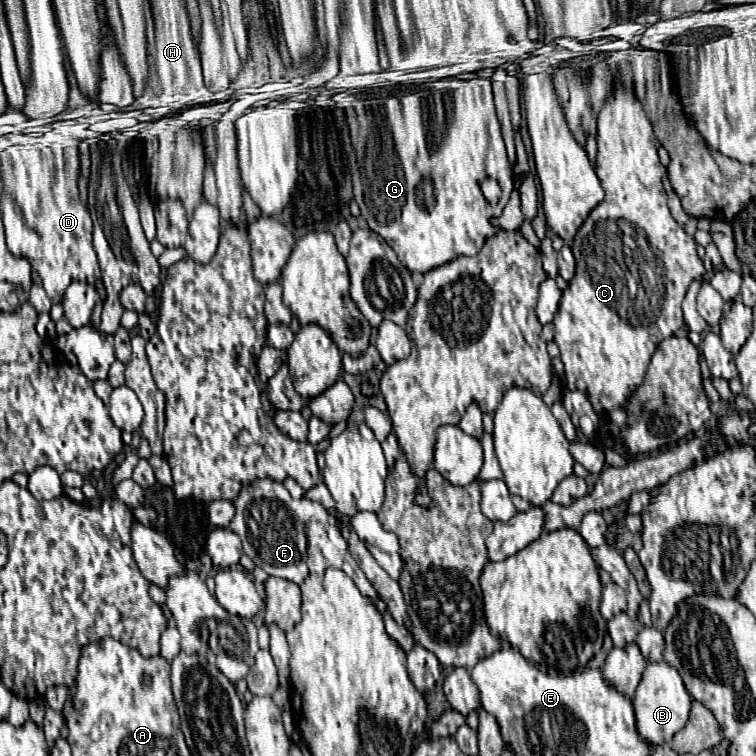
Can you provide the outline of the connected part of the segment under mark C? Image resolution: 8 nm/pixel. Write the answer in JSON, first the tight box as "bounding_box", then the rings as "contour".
{"bounding_box":[553,89,705,415],"contour":[[[617,89],[603,105],[601,113],[599,113],[599,121],[597,121],[597,145],[599,145],[599,153],[597,153],[597,161],[595,161],[595,173],[605,189],[605,199],[591,211],[589,217],[597,223],[593,223],[589,217],[585,219],[585,223],[581,225],[581,229],[577,231],[575,239],[573,239],[573,245],[571,245],[571,251],[575,255],[575,261],[577,261],[577,275],[569,281],[569,287],[563,291],[563,297],[559,301],[559,311],[555,313],[555,319],[553,319],[553,325],[555,325],[555,343],[559,345],[561,349],[561,359],[563,359],[563,365],[565,365],[565,383],[567,383],[567,389],[585,389],[587,395],[589,395],[589,401],[593,403],[593,409],[599,413],[599,415],[605,415],[617,407],[623,407],[629,393],[643,381],[643,375],[645,375],[645,369],[651,361],[651,355],[655,353],[657,345],[661,343],[661,339],[667,339],[675,333],[675,329],[679,329],[683,325],[683,315],[681,315],[681,303],[683,303],[683,297],[687,293],[687,287],[691,285],[691,281],[703,277],[705,269],[703,269],[703,263],[701,259],[697,257],[697,243],[691,235],[687,235],[679,225],[677,221],[671,217],[669,213],[669,207],[667,207],[667,195],[665,195],[665,189],[663,189],[663,183],[661,183],[661,177],[667,175],[665,167],[659,163],[659,157],[657,157],[657,141],[655,141],[655,135],[653,135],[653,129],[651,129],[651,123],[647,121],[645,117],[645,111],[641,107],[641,103],[635,99],[635,95],[631,91],[625,91],[625,89]]]}

